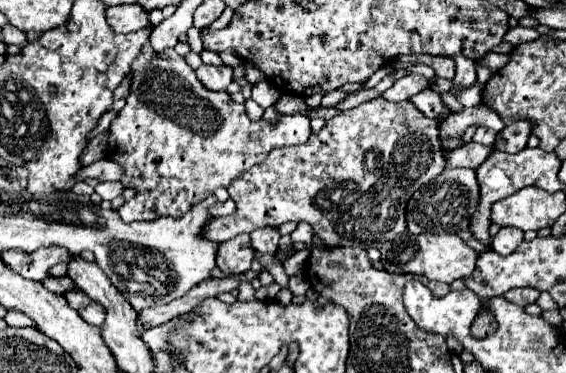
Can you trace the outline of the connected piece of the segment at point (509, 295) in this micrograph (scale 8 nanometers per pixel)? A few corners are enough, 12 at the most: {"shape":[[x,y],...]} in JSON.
{"shape":[[514,288],[504,294],[508,302],[528,306],[538,300],[534,288]]}

